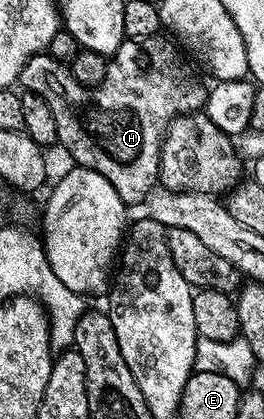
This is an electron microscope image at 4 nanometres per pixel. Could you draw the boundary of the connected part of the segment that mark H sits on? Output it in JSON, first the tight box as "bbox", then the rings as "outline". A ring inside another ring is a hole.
{"bbox":[20,35,208,206],"outline":[[[164,35],[147,37],[146,39],[126,39],[120,44],[119,51],[108,61],[108,70],[102,79],[102,83],[95,87],[86,87],[82,83],[78,83],[78,79],[74,79],[71,68],[69,68],[65,62],[54,60],[52,54],[45,51],[43,53],[35,53],[34,56],[24,64],[20,72],[20,81],[24,83],[28,81],[27,88],[31,90],[31,92],[39,93],[40,96],[44,97],[50,107],[50,111],[54,111],[54,123],[58,123],[58,135],[56,136],[56,140],[61,146],[64,144],[65,151],[76,160],[73,162],[75,162],[77,166],[98,171],[98,175],[105,177],[110,183],[110,187],[114,187],[114,191],[118,191],[118,195],[123,199],[125,206],[139,206],[144,198],[147,197],[153,189],[157,188],[160,175],[160,149],[164,145],[164,137],[168,134],[168,124],[174,120],[175,117],[181,117],[187,113],[201,112],[204,108],[204,102],[208,100],[208,89],[206,85],[200,82],[199,75],[184,62],[183,56],[185,57],[185,54]]]}

